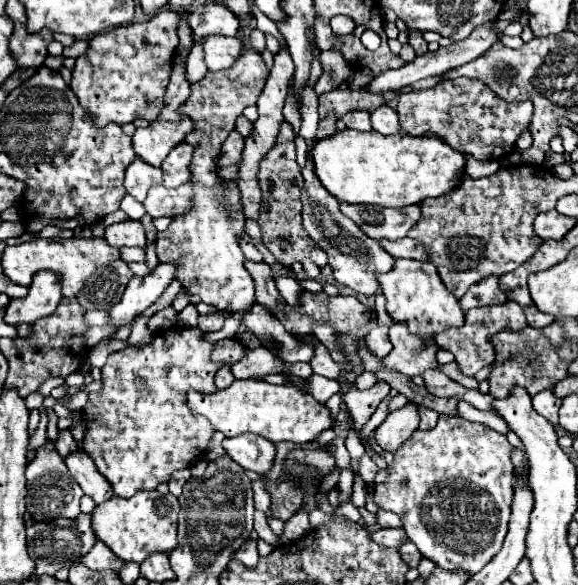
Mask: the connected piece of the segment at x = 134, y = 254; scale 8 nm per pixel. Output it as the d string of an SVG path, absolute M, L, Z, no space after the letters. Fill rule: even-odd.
M123 247L121 249L123 261L141 261L145 263L145 249L143 247Z

